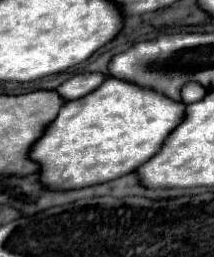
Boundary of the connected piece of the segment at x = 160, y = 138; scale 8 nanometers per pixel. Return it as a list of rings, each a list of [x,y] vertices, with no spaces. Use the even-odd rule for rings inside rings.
[[[107,78],[83,98],[65,102],[53,126],[33,146],[33,160],[41,166],[41,184],[49,190],[79,190],[133,172],[153,158],[169,132],[181,122],[185,104],[177,104],[149,88],[137,88]]]

